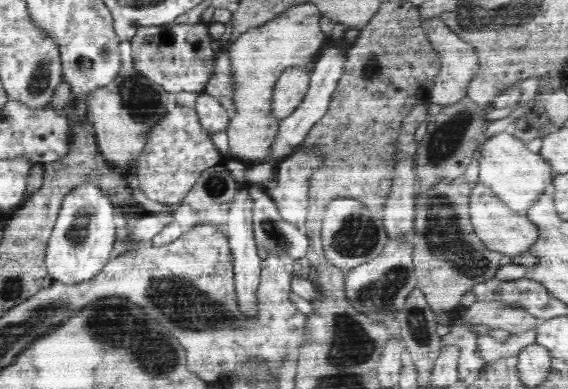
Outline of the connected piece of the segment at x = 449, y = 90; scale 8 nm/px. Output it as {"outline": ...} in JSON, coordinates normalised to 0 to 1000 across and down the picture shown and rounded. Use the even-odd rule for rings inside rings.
{"outline":[[[762,44],[762,54],[750,54],[743,46],[739,80],[746,87],[750,108],[762,118],[776,165],[775,185],[769,190],[754,249],[755,265],[787,272],[812,260],[815,249],[822,252],[822,219],[843,188],[845,162],[835,121],[815,108],[801,82],[783,64],[778,49],[768,49],[768,44]]]}

